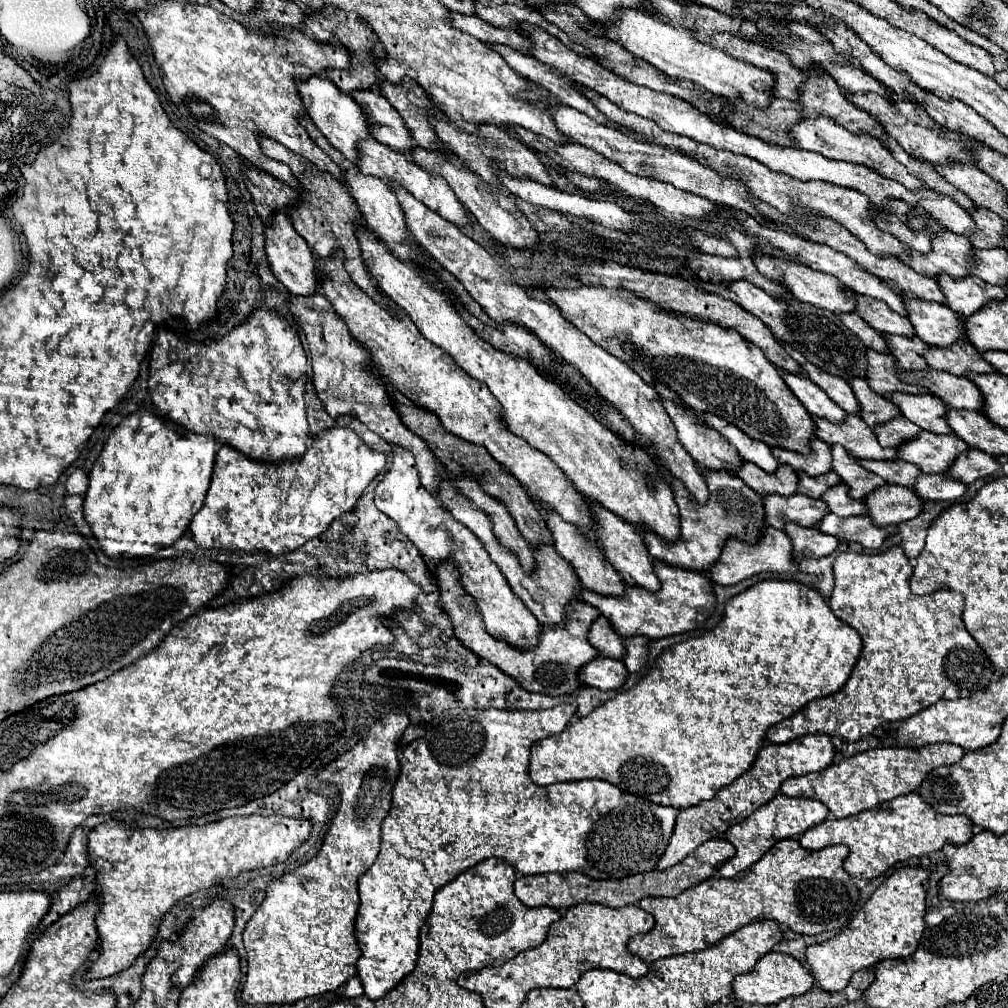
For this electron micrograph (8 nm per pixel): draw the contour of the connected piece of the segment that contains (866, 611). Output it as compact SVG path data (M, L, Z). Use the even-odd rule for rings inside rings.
M893 546L891 550L879 554L857 554L849 550L837 556L833 564L835 588L829 598L829 606L839 620L847 622L861 634L863 654L855 664L847 684L837 694L813 700L791 718L771 726L771 730L767 732L767 740L771 744L785 744L799 736L819 732L829 736L838 733L845 741L856 742L873 732L883 722L905 720L941 698L967 698L973 692L983 690L991 684L995 668L985 656L983 648L965 630L965 624L961 620L963 596L953 590L939 590L929 596L913 596L909 590L911 570L913 568L905 558L901 546Z

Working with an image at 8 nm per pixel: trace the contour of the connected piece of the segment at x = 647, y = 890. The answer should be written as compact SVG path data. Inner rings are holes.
M713 838L705 844L701 844L693 854L689 854L683 862L677 866L665 870L665 872L647 872L647 874L635 874L625 876L621 880L593 880L587 874L581 872L563 872L563 874L537 874L537 876L519 876L515 880L515 896L525 906L551 906L551 908L569 908L581 902L599 902L605 906L627 906L637 904L639 900L647 896L677 896L683 890L697 886L699 882L711 878L727 860L735 856L735 848L725 838Z

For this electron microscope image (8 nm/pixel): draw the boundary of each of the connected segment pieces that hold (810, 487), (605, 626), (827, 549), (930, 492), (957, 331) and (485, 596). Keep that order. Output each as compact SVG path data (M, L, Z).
M797 472L797 476L799 476L799 488L797 488L797 492L805 494L805 496L811 496L811 498L819 498L829 486L839 484L837 474L833 474L833 472L825 472L825 474L815 476L815 478L809 476L809 474L805 474L805 472Z
M599 616L591 630L589 630L589 642L591 646L595 646L595 650L601 656L609 656L609 658L623 658L625 656L625 646L621 642L621 636L611 628L611 624L607 622L605 616Z
M785 524L783 532L791 538L795 556L821 558L821 556L831 554L839 546L837 538L833 538L829 534L821 534L817 528L803 528L797 524Z
M919 474L911 488L923 500L957 500L967 486L945 474Z
M885 282L889 288L893 288L901 298L905 300L905 310L909 316L909 322L913 324L915 336L919 336L929 346L949 346L957 338L965 338L963 320L957 316L949 306L927 302L917 298L915 294L901 292L893 282Z
M391 446L391 452L393 464L375 490L377 508L397 522L401 532L413 542L413 546L417 546L423 558L429 558L433 564L451 560L461 570L461 584L475 598L477 608L483 614L485 628L491 636L505 640L517 648L533 648L537 644L541 628L537 618L533 618L533 614L525 610L525 604L517 598L517 594L513 594L501 570L497 570L487 550L481 546L481 542L477 542L477 536L467 526L461 526L439 502L439 498L429 494L421 486L413 454L409 454L409 450L401 446Z

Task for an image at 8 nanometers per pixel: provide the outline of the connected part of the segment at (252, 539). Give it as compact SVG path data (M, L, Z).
M331 428L321 432L305 452L303 460L297 462L253 462L231 446L221 446L215 456L215 468L205 506L193 516L193 522L189 524L191 538L197 546L215 550L241 550L247 554L269 552L275 556L291 552L303 546L307 540L317 538L343 512L353 510L363 490L377 478L379 472L385 470L385 462L387 456L369 450L351 428Z

